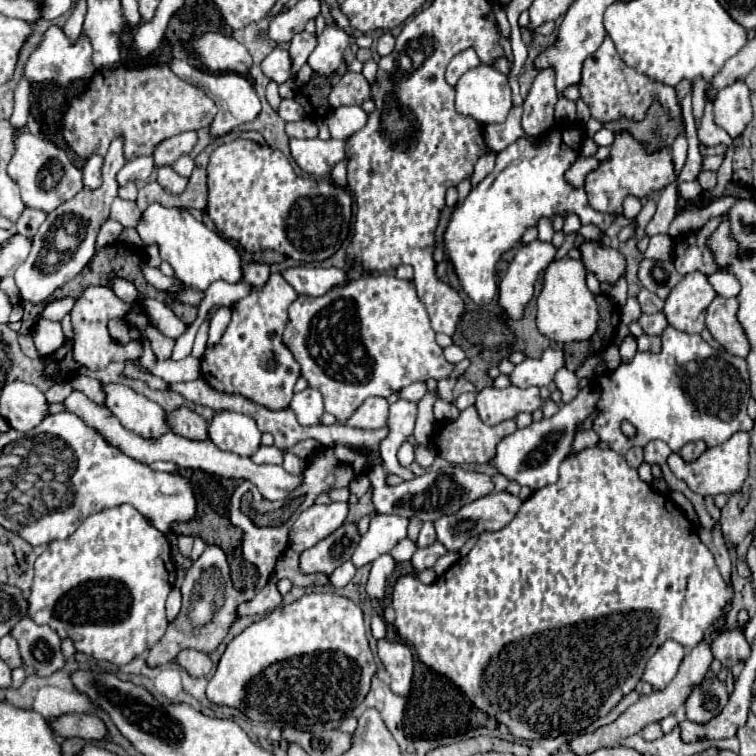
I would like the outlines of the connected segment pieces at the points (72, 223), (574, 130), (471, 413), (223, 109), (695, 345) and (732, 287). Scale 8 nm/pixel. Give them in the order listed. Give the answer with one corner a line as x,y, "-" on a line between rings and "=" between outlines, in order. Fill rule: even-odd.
115,138
111,142
109,152
105,156
105,166
103,166
105,180
99,188
95,190
81,188
77,192
77,198
71,198
69,202
63,202
61,206
57,206
57,210
49,212
45,222
39,226
37,234
33,236
33,246
27,260
15,272
15,282
23,300
43,302
55,288
75,278
93,258
99,228
109,218
111,202
117,198
117,188
119,188
117,172
125,166
121,146
123,146
121,138
=
577,124
555,126
553,132
541,138
539,146
531,146
527,138
519,138
497,154
493,172
473,186
463,202
455,204
443,236
445,254
451,260
465,294
475,304
485,306
493,300
497,294
497,260
521,240
527,226
537,226
541,216
551,218
555,212
573,212
581,218
581,224
595,224
601,230
613,222
611,214
589,208
583,188
575,190
565,180
565,170
579,156
583,138
585,130
=
465,408
455,420
447,420
447,422
439,422
435,426
435,436
433,436
433,446
437,456
441,456
443,460
451,462
451,464
485,464
493,458
495,454
495,446
501,438
505,438
507,434
515,432
517,424
515,418
505,420
497,426
487,426
479,420
477,410
475,408
=
173,58
169,62
171,70
181,78
181,80
187,80
199,88
203,88
215,102
217,102
217,116
211,124
211,134
213,136
223,136
227,132
231,132
235,126
239,124
245,124
245,122
251,122
259,112
261,112
261,102
253,90
253,84
241,76
241,74
235,74
235,72
209,72
209,70
201,70
201,68
195,68
191,66
187,60
179,60
179,58
=
667,326
661,334
661,352
657,354
639,352
631,362
623,362
615,370
609,370
607,374
599,376
597,382
599,382
601,398
597,402
599,414
593,420
593,430
617,454
627,454
627,450
633,446
643,448
649,440
663,440
669,444
673,452
679,452
687,442
693,440
705,440
707,446
717,446
729,440
735,432
739,430
749,432
753,428
753,420
747,416
747,402
751,398
747,362
739,356
727,354
725,350
709,348
699,334
685,334
-
623,420
629,420
637,428
635,440
627,438
621,432
=
717,272
717,274
709,274
707,278
709,278
711,286
715,288
715,292
719,296
729,298
729,296
737,296
739,294
741,286
739,286
739,282
737,282
737,278
733,274
729,274
729,272

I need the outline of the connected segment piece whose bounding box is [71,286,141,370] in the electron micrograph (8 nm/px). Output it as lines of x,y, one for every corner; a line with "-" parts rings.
89,286
83,290
83,294
75,300
75,305
71,310
71,323
75,332
75,344
73,344
73,356
79,364
83,364
89,370
101,370
113,360
137,360
141,356
141,344
139,342
129,342
121,346
115,342
109,332
107,332
107,316
101,316
101,302
113,302
113,318
125,316
131,306
115,296
115,292
109,286

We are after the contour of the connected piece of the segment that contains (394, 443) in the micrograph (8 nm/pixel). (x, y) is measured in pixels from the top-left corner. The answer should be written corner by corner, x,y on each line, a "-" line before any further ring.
397,400
395,404
391,404
389,418
387,418
389,434
387,434
387,438
381,440
381,446
379,446
379,452
381,452
381,458
385,460
387,472
397,474
403,480
415,478
409,468
403,468
397,462
397,450
405,442
405,438
411,436
411,430
415,424
415,414
417,414
417,404
413,404
413,402

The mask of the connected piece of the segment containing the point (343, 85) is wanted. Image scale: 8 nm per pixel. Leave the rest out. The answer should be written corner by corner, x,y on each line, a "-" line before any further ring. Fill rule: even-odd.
347,72
339,80
339,84
333,86
333,90
329,94
329,104
331,104
331,108
363,104
365,100
369,100
369,94
371,94
371,86
363,78
363,74

